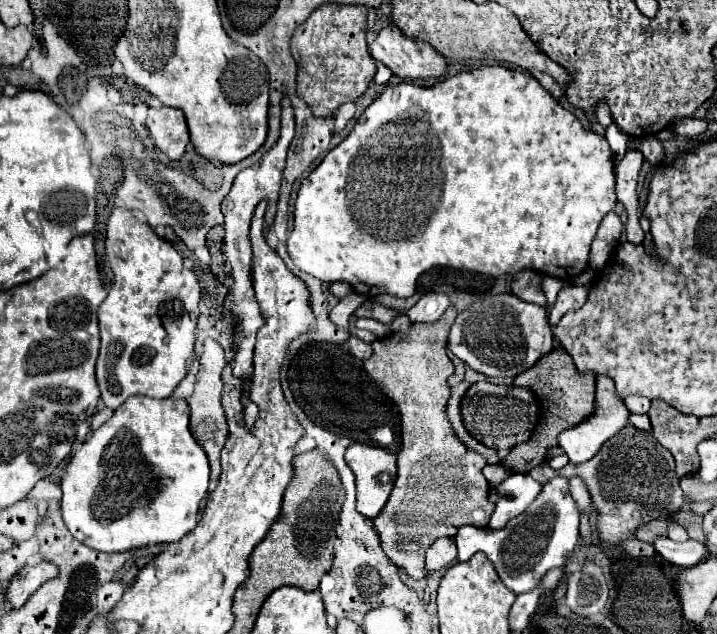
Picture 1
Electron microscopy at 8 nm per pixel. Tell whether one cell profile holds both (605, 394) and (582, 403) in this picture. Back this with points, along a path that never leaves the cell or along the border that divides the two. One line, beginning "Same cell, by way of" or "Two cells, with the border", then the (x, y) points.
Two cells, with the border (558, 445), (558, 436), (562, 432), (578, 427), (594, 414), (596, 406), (596, 375)

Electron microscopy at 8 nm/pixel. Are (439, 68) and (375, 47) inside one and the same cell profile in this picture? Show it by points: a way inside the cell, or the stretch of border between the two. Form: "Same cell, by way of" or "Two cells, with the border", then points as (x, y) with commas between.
Same cell, by way of (394, 68)

